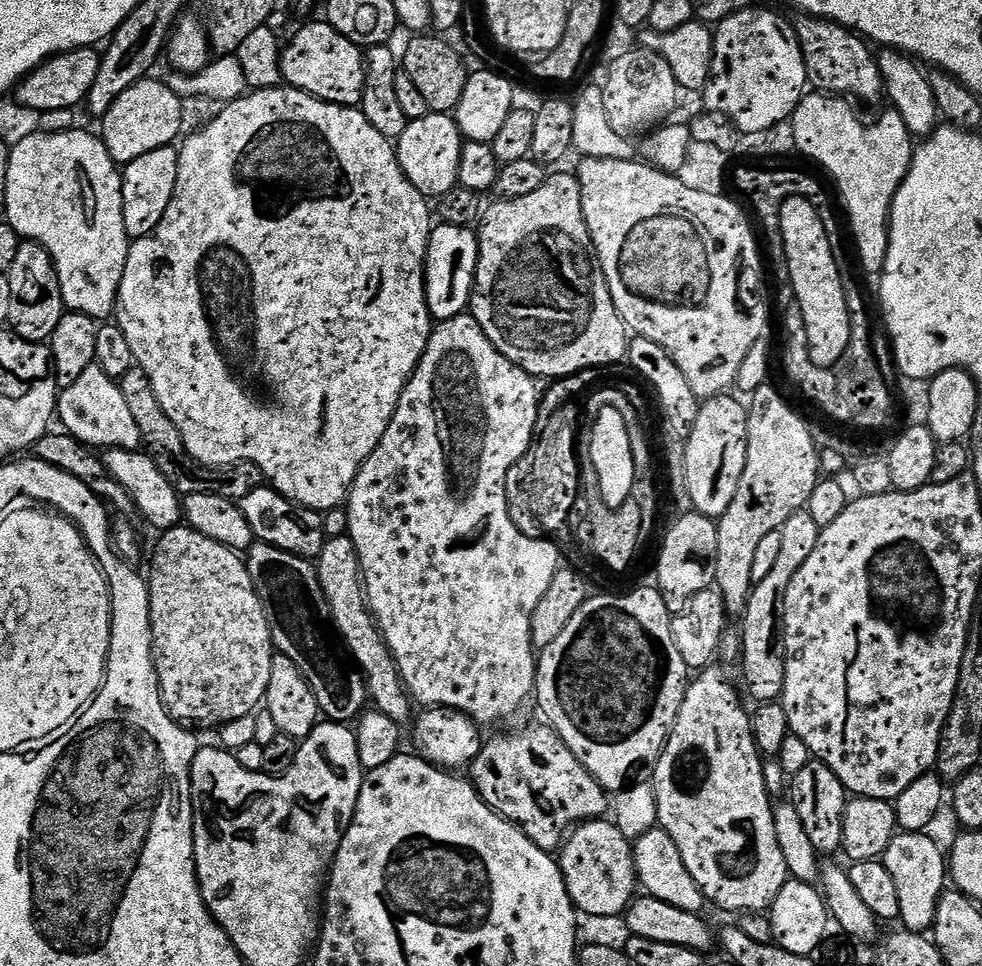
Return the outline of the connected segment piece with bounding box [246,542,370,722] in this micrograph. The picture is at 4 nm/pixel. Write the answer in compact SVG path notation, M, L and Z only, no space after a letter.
M256 542L246 553L246 563L268 619L275 651L290 658L290 662L294 662L294 666L302 670L302 674L310 682L310 690L314 690L314 698L318 698L321 713L329 721L355 721L369 707L368 687L359 668L348 661L348 649L344 647L344 642L340 639L335 624L332 623L330 602L326 602L326 594L322 594L322 586L313 561L295 556L293 552L283 552L269 544Z

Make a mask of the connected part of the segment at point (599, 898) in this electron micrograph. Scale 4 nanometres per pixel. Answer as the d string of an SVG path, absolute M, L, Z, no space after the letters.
M608 818L588 820L585 824L577 824L574 831L565 839L558 852L558 863L570 898L576 904L577 913L588 916L620 916L623 917L633 900L638 896L636 879L636 853L633 841L618 830L618 826Z

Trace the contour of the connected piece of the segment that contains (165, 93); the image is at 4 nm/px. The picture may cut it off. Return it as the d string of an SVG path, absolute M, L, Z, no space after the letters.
M142 79L130 86L130 90L118 94L110 110L102 117L102 139L110 158L117 165L134 162L134 158L142 158L142 154L150 154L150 150L167 148L181 139L182 99L170 90L163 79L152 79Z

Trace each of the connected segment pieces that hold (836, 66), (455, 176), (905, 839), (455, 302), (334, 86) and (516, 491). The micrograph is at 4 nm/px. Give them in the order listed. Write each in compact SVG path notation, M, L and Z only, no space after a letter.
M807 14L794 20L796 37L804 51L808 67L808 82L813 89L841 98L860 96L864 104L876 104L885 99L884 78L876 61L877 53L871 52L869 41L842 24Z
M433 112L417 120L408 121L406 130L399 140L395 141L394 147L404 177L419 192L429 197L441 198L460 183L460 159L465 143L464 137L460 135L460 128L451 115Z
M897 831L882 857L886 870L894 874L894 886L898 886L899 923L907 931L921 934L927 933L936 923L938 902L946 891L946 877L950 872L945 849L943 852L930 837L928 832Z
M443 222L433 227L428 239L428 257L424 259L424 289L428 313L433 321L449 320L461 315L472 303L472 287L476 285L480 237L471 227Z
M327 22L298 29L296 37L283 45L280 68L283 83L299 92L331 104L341 104L343 108L355 108L362 102L362 94L366 90L365 53Z
M566 402L550 418L545 428L539 429L531 449L523 458L524 472L528 476L513 474L508 477L508 499L512 517L522 530L522 534L533 536L535 540L552 538L555 532L565 531L572 515L572 507L576 505L576 496L580 493L580 461L578 459L578 439L576 431L580 428L580 412L575 408L575 403Z

